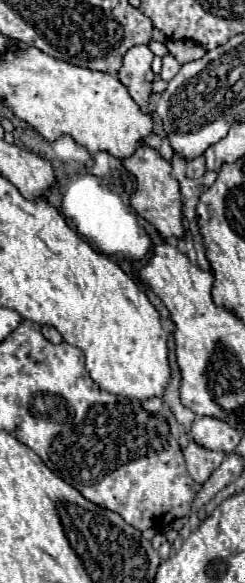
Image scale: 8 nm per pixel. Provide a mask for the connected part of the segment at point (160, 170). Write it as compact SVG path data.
M141 145L137 147L137 151L123 159L123 167L135 177L137 181L137 189L131 195L129 203L131 207L137 211L137 215L141 215L145 221L149 221L165 239L167 237L183 237L185 229L181 223L181 195L179 195L179 183L177 179L171 177L171 163L165 161L157 149L149 147L149 145Z

